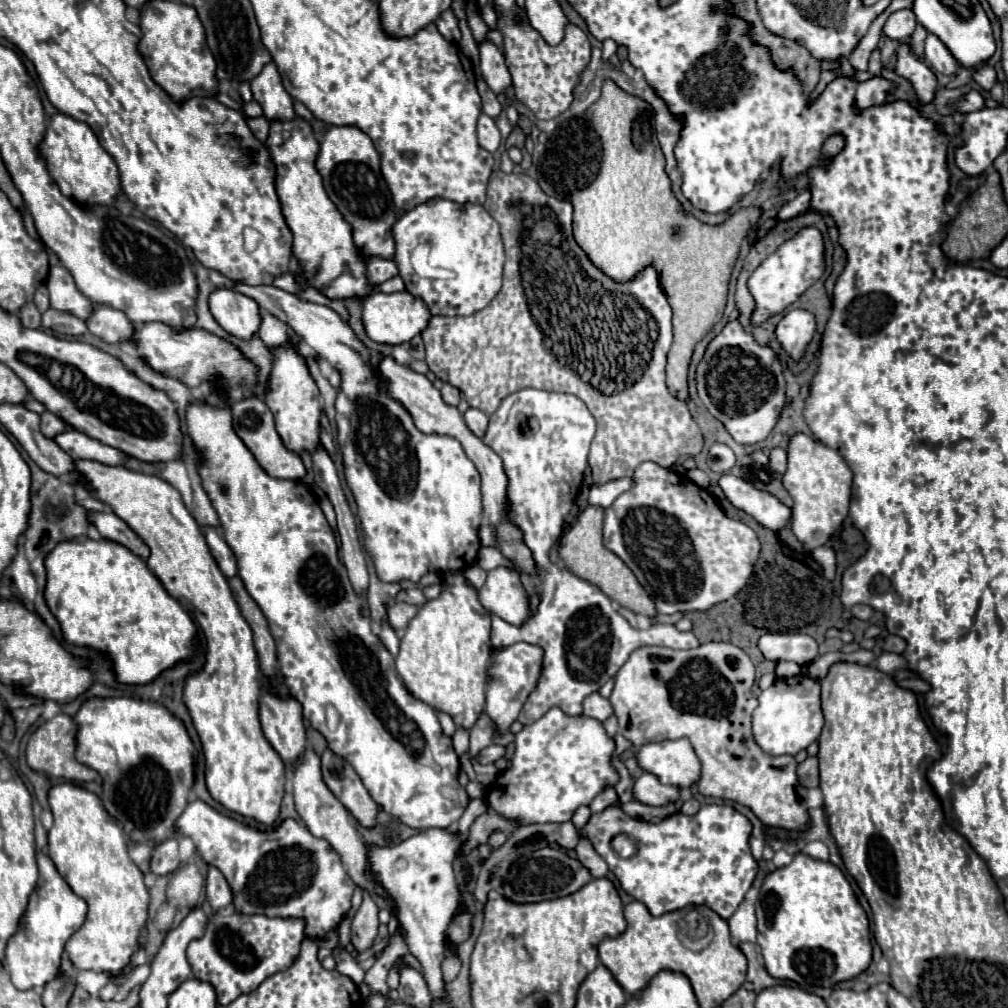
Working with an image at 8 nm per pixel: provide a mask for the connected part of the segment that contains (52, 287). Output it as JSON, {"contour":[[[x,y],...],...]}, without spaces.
{"contour":[[[55,265],[49,269],[47,289],[53,309],[73,313],[79,319],[87,319],[91,315],[93,303],[83,293],[79,293],[71,273],[63,265]]]}

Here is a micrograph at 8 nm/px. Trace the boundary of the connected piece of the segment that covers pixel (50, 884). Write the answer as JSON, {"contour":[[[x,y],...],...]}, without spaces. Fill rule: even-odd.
{"contour":[[[37,853],[37,865],[39,865],[37,889],[29,897],[29,907],[21,919],[19,931],[7,943],[3,967],[7,969],[17,989],[39,991],[47,985],[47,981],[53,981],[57,977],[63,947],[67,939],[83,925],[87,915],[87,903],[71,891],[71,887],[59,875],[49,857]]]}

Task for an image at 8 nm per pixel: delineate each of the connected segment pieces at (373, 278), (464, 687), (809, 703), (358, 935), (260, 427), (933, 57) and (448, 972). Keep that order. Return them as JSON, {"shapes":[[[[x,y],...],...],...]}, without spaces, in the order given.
{"shapes":[[[[371,257],[367,261],[367,277],[371,283],[379,285],[399,273],[397,265],[393,259],[383,259],[383,257]]],[[[447,573],[445,579],[449,585],[443,587],[443,593],[427,601],[407,625],[395,665],[413,697],[451,715],[457,727],[471,729],[485,709],[487,663],[493,651],[489,641],[491,619],[463,573]]],[[[797,675],[777,679],[759,695],[759,705],[753,711],[753,735],[757,745],[769,755],[797,755],[807,749],[823,729],[823,713],[819,705],[819,681]]],[[[363,893],[363,903],[361,903],[361,907],[359,907],[359,911],[351,923],[351,929],[353,929],[353,941],[351,943],[359,953],[371,949],[375,943],[377,929],[379,929],[377,913],[379,913],[379,909],[377,909],[375,901],[371,899],[371,895]]],[[[249,397],[249,399],[243,399],[239,403],[233,403],[231,405],[231,415],[233,415],[233,429],[235,429],[237,437],[245,443],[245,447],[253,453],[253,457],[257,459],[257,463],[265,469],[265,473],[269,477],[275,477],[275,479],[301,479],[305,475],[305,467],[303,467],[301,457],[297,453],[285,449],[281,437],[275,431],[273,413],[267,409],[263,399]]],[[[929,33],[925,39],[925,59],[931,65],[931,69],[935,73],[943,73],[943,75],[955,75],[955,71],[959,69],[957,59],[951,55],[951,51],[943,45],[943,41]]],[[[446,957],[441,964],[441,969],[445,983],[451,983],[461,969],[459,957]]]]}

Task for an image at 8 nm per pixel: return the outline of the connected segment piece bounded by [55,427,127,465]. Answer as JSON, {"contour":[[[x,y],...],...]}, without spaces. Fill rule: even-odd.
{"contour":[[[71,427],[67,431],[55,435],[55,443],[65,453],[69,453],[73,459],[95,459],[105,465],[123,465],[127,461],[125,453],[121,453],[109,445],[103,445]]]}

